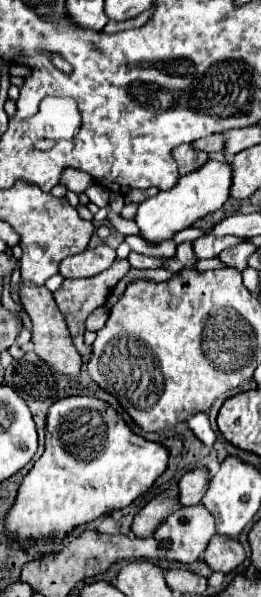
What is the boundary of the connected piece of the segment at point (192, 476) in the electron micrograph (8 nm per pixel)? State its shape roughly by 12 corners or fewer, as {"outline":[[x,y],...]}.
{"outline":[[193,469],[179,481],[181,505],[201,503],[209,471]]}

